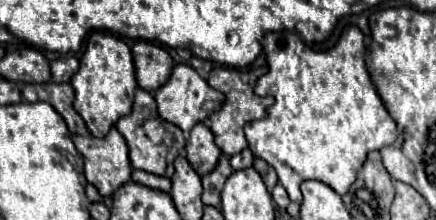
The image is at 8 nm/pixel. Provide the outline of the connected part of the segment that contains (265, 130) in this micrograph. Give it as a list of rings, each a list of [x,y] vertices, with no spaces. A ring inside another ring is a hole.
[[[346,26],[336,46],[330,50],[316,50],[314,46],[308,46],[298,32],[280,30],[268,32],[262,38],[262,48],[266,52],[268,72],[258,78],[254,92],[258,96],[274,96],[276,102],[268,108],[268,114],[262,120],[252,120],[244,126],[252,154],[266,160],[276,170],[278,180],[286,188],[292,202],[302,202],[300,184],[304,180],[320,180],[332,186],[338,194],[346,194],[358,178],[358,170],[362,168],[366,154],[392,144],[398,136],[396,122],[384,108],[366,70],[366,44],[362,32],[358,26]]]

